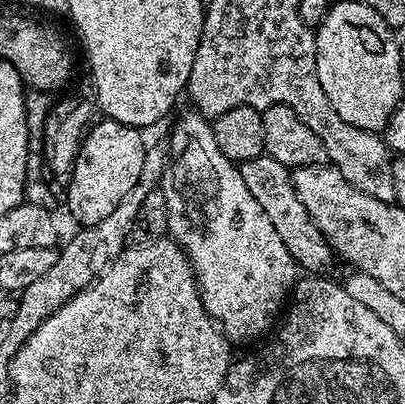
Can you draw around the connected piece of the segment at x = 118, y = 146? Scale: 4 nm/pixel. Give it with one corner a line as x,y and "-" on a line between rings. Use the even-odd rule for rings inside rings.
100,120
89,129
84,135
84,142
80,145
80,151
74,164
74,172
71,178
67,179
68,186
68,210
72,218
81,227
98,224
98,220
106,220
114,208
118,208
119,202
138,184
138,176
142,176
142,164
146,153
144,138
139,129
134,126
127,126
121,122
111,120

